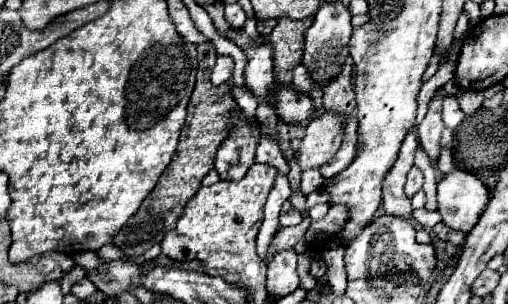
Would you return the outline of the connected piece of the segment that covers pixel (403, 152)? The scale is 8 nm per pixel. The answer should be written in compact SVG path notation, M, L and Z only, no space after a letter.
M410 131L402 141L402 149L400 149L396 163L392 165L392 169L388 171L388 175L382 183L382 191L384 191L382 209L386 211L386 215L400 217L412 225L416 225L414 207L412 207L408 195L404 193L404 181L406 181L406 173L412 167L416 147L418 147L418 135L414 131Z

